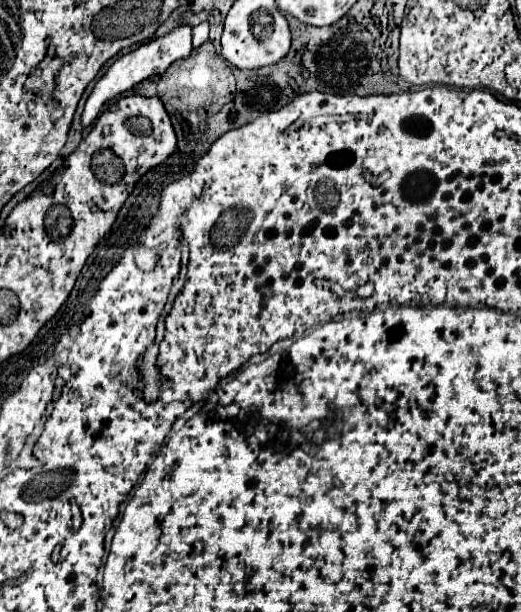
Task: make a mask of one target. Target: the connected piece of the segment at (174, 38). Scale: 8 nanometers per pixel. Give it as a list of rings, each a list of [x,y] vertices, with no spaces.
[[[186,24],[186,26],[180,26],[180,28],[172,30],[170,34],[162,36],[162,38],[154,38],[154,40],[142,44],[140,48],[136,48],[136,50],[120,56],[120,58],[106,70],[106,74],[96,82],[92,94],[88,96],[86,108],[84,108],[84,112],[82,112],[82,128],[88,128],[88,126],[98,118],[102,106],[104,106],[108,100],[112,100],[112,98],[116,98],[116,96],[132,90],[136,84],[140,84],[142,80],[146,80],[146,78],[150,78],[150,76],[154,76],[154,74],[164,74],[164,70],[168,70],[168,66],[170,66],[172,62],[176,62],[176,60],[180,60],[180,58],[188,58],[190,52],[192,52],[192,28]]]

